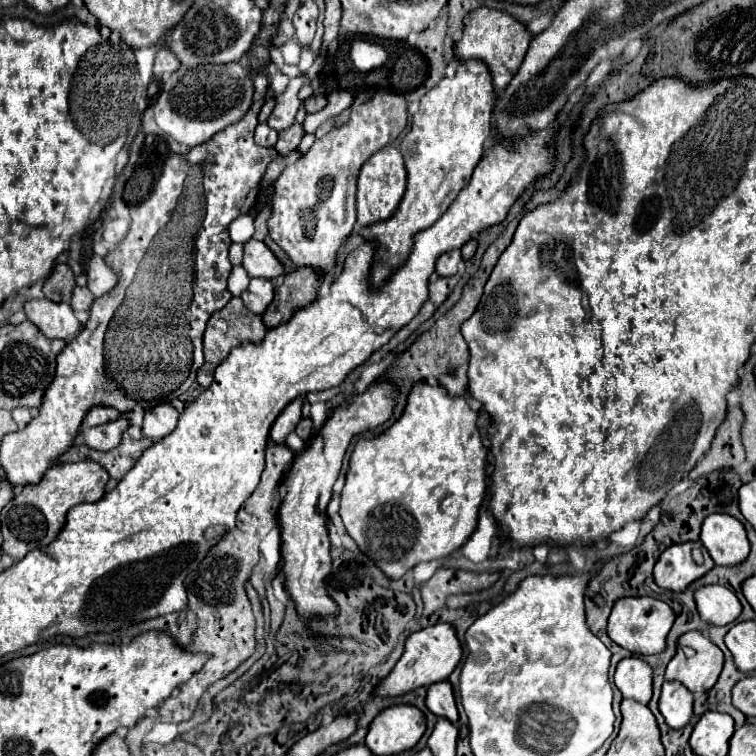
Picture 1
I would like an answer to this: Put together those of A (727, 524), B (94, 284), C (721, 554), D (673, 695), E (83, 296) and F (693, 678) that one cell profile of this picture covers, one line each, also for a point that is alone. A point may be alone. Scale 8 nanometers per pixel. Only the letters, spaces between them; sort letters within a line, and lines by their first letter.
A C
B
D
E
F

